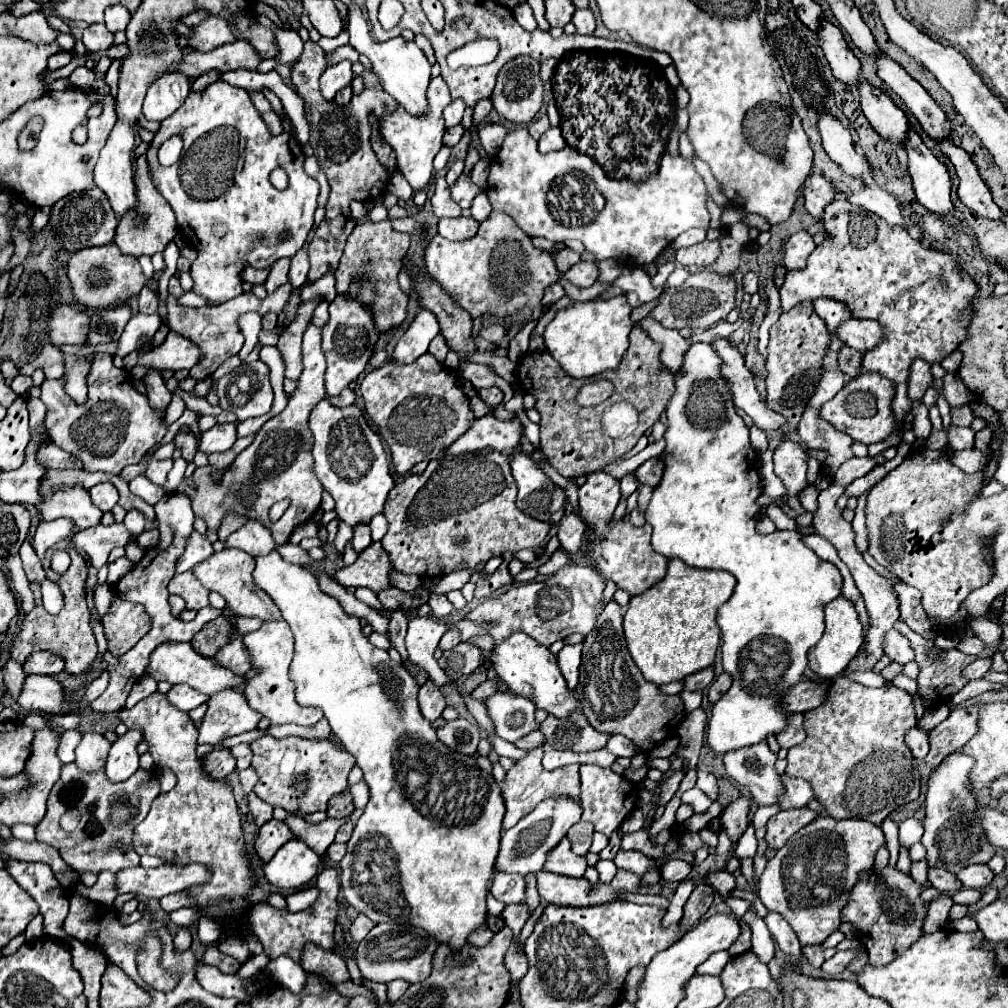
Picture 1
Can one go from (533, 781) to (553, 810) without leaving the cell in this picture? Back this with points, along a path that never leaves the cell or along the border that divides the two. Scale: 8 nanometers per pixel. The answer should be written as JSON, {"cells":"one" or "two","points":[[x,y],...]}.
{"cells":"two","points":[[515,825],[520,822],[520,819],[529,815],[541,802],[544,802],[544,799],[560,800],[570,798],[573,799],[573,802],[581,804]]}

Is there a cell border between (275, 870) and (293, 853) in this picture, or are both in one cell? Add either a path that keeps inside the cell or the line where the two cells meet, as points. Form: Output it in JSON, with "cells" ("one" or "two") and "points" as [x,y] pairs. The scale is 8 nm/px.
{"cells":"one","points":[[279,870]]}

